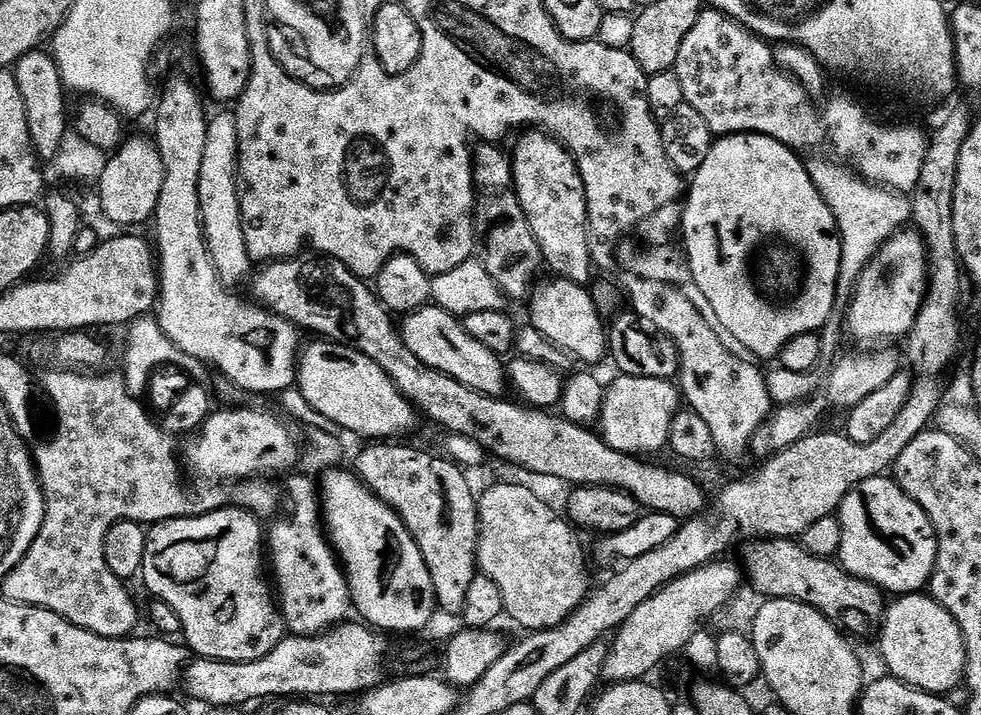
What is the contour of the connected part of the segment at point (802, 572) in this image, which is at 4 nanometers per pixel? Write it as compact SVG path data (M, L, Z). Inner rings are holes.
M756 538L749 544L752 545L744 552L742 572L747 583L748 580L752 583L753 590L761 592L761 597L770 600L797 600L808 604L811 608L817 608L826 619L848 634L853 632L856 636L868 636L879 633L884 623L886 596L877 584L851 576L835 559L823 560L822 557L807 552L800 542L792 538Z

